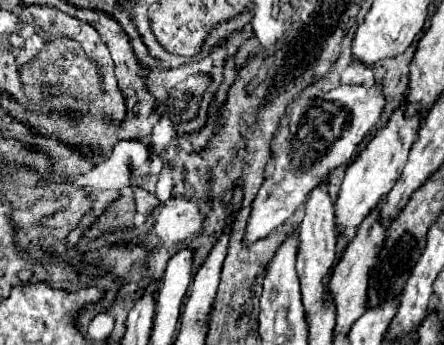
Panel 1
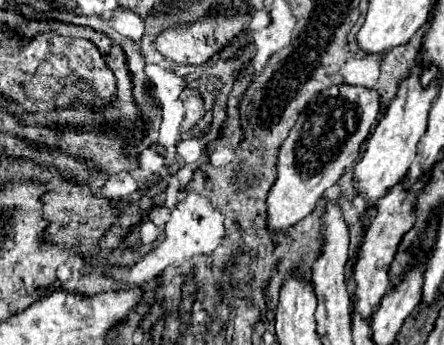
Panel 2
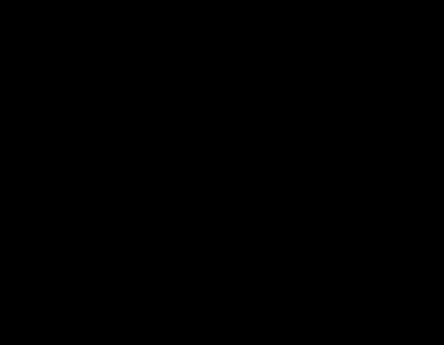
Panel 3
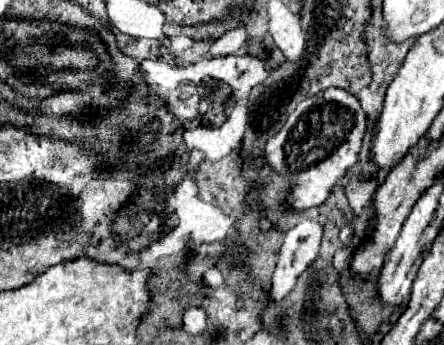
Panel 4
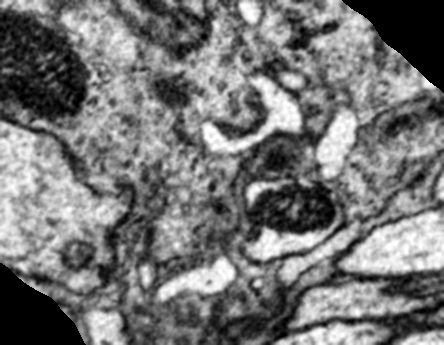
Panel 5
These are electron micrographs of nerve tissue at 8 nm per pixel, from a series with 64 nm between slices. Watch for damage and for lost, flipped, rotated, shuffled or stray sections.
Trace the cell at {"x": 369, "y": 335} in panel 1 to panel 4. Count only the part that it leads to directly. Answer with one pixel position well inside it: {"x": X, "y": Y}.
{"x": 420, "y": 231}

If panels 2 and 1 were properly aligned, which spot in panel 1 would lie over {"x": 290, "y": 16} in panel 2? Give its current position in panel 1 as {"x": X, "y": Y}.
{"x": 290, "y": 15}

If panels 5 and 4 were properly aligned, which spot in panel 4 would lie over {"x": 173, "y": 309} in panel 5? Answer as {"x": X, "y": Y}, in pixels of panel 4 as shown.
{"x": 299, "y": 292}

